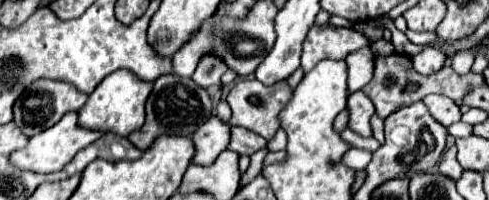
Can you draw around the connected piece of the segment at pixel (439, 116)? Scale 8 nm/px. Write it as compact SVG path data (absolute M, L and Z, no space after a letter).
M428 95L428 97L424 99L424 103L426 103L430 115L432 115L438 123L442 123L444 127L450 127L452 123L460 121L460 117L462 117L460 107L458 107L452 99L448 99L448 97L444 97L444 95Z

